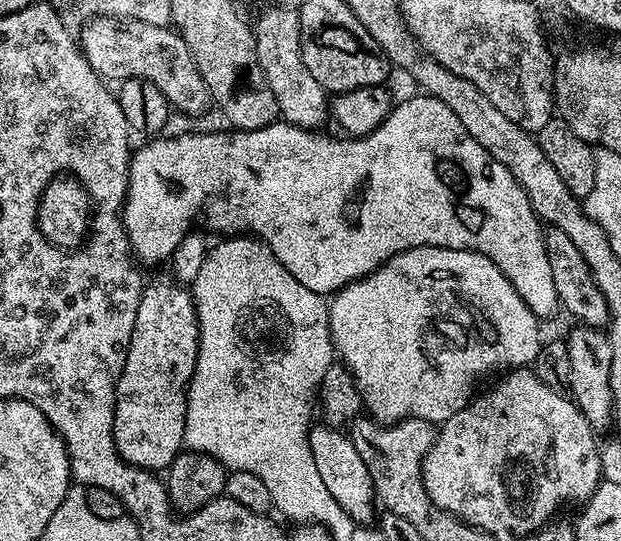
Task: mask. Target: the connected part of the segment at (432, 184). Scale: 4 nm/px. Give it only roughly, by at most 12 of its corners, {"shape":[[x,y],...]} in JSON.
{"shape":[[430,95],[366,137],[149,139],[142,266],[205,212],[332,295],[430,245],[558,312],[543,222]]}

